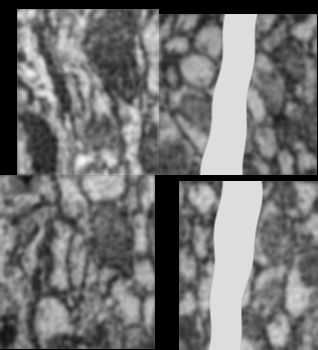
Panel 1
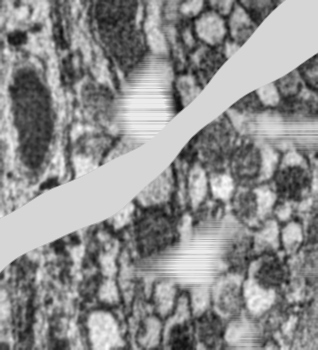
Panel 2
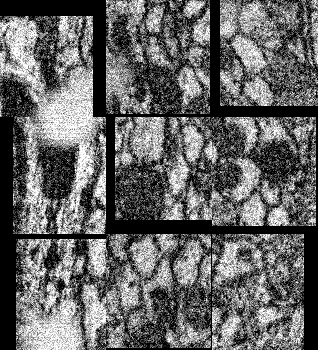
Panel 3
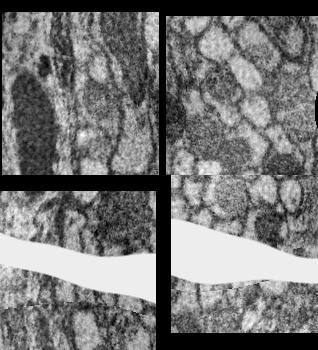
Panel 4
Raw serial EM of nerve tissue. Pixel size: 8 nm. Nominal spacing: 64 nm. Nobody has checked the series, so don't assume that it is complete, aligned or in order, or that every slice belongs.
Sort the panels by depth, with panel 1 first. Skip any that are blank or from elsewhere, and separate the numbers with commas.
1, 2, 4, 3

